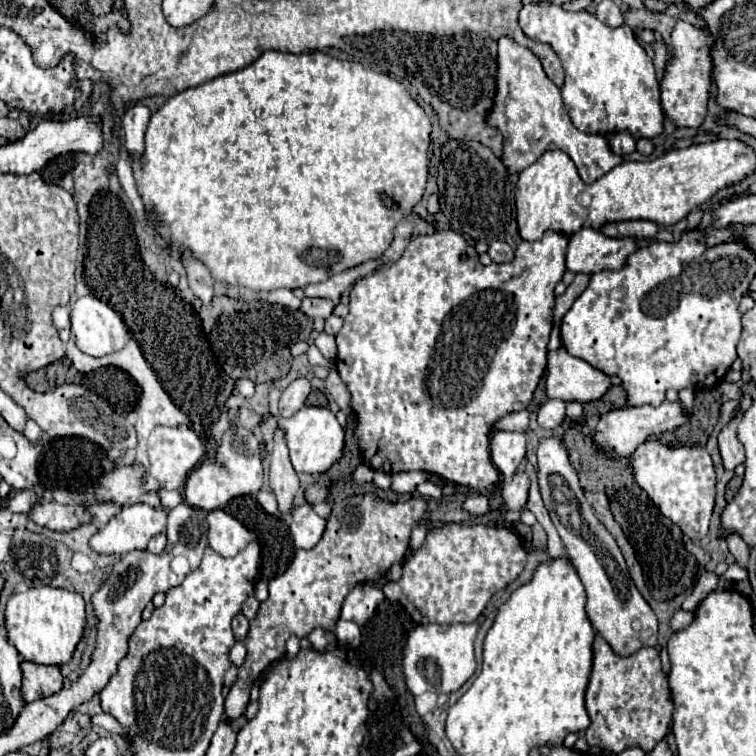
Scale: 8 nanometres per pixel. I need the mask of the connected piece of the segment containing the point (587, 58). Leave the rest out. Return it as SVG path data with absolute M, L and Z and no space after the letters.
M525 5L519 13L519 27L531 41L547 43L559 55L565 69L561 95L579 131L603 135L629 131L635 139L653 139L663 131L655 67L627 25L613 29L589 11Z

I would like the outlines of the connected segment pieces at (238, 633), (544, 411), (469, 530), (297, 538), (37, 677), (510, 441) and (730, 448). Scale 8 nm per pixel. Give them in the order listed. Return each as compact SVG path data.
M237 613L237 615L233 617L233 633L235 633L235 637L237 637L237 639L243 639L243 637L247 635L247 631L249 631L249 621L247 621L247 617L245 617L243 613Z
M549 399L547 403L541 405L537 421L543 429L553 429L553 427L563 423L563 415L565 415L565 401Z
M447 523L427 531L423 545L411 553L403 565L403 575L399 581L387 581L383 593L389 601L401 603L415 623L473 623L491 601L495 591L509 585L509 579L515 579L525 563L527 551L521 538L508 527L485 525L461 525Z
M301 505L295 507L291 513L291 537L297 549L311 549L319 543L319 539L323 537L327 521L323 517L319 517L311 505Z
M23 661L21 671L23 671L21 693L25 703L55 695L59 693L59 689L63 689L63 677L59 673L59 667L35 665L31 661Z
M497 431L491 439L491 459L499 473L503 475L503 481L509 481L519 463L525 459L525 435L523 433L509 433L509 431Z
M741 407L739 415L733 417L733 419L729 419L725 423L725 427L721 429L721 433L719 433L719 453L721 453L723 465L729 467L731 471L745 461L745 449L743 449L743 445L737 439L737 425L739 425L739 421L741 421L741 417L743 417L745 411L747 409Z

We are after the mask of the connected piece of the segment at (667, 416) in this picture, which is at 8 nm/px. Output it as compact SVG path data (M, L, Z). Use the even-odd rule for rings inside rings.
M665 399L659 407L653 407L653 405L625 407L625 409L615 409L611 413L603 415L597 423L597 433L593 435L593 441L597 447L609 451L611 455L629 457L637 449L637 445L641 445L651 435L673 431L685 423L689 423L689 421L687 421L687 409L683 409L683 403L679 399L677 401Z

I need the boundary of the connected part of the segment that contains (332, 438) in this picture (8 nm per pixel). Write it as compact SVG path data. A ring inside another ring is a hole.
M303 407L293 417L281 419L279 429L283 429L285 443L289 447L291 463L297 473L323 473L333 461L341 457L343 451L343 427L339 425L335 413L325 407Z

